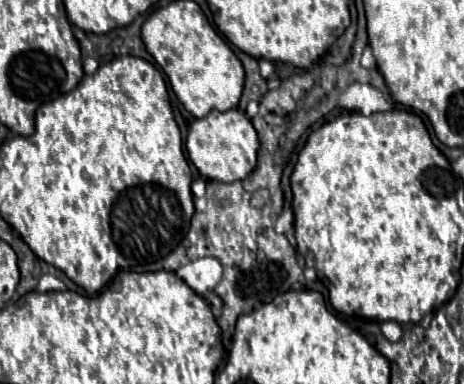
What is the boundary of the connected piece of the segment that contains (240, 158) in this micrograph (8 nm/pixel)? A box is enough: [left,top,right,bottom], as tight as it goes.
[186,108,260,182]

